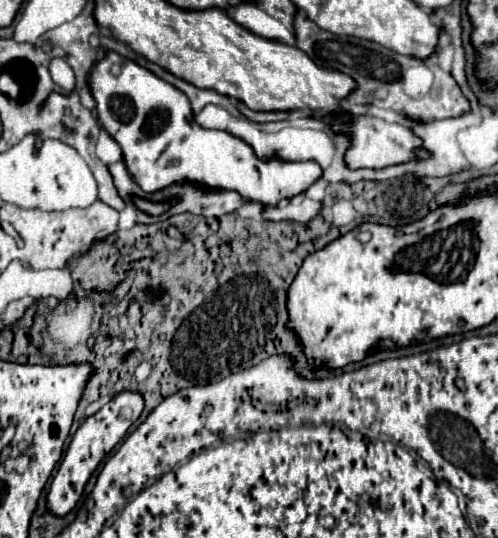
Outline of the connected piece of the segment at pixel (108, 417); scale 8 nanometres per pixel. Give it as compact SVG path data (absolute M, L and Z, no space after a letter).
M122 391L118 393L110 403L106 403L96 415L88 417L76 431L76 435L70 441L70 447L58 467L58 473L52 479L50 485L50 493L48 493L48 509L54 515L66 515L76 501L82 497L84 493L84 485L88 483L90 475L94 473L94 469L100 465L100 461L122 441L122 437L126 435L126 431L132 427L132 423L140 417L144 409L144 399L138 393L130 393L130 391Z

